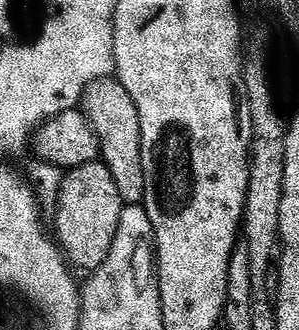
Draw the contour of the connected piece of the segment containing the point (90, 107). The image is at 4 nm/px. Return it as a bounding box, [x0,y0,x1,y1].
[81,77,145,205]

